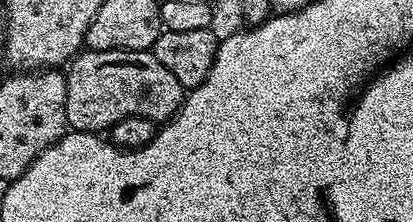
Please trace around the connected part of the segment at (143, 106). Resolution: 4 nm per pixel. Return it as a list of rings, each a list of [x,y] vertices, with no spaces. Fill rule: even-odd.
[[[82,50],[68,64],[67,124],[74,131],[108,132],[123,117],[147,117],[159,125],[173,118],[185,102],[186,88],[175,81],[174,75],[159,65],[148,51]]]

